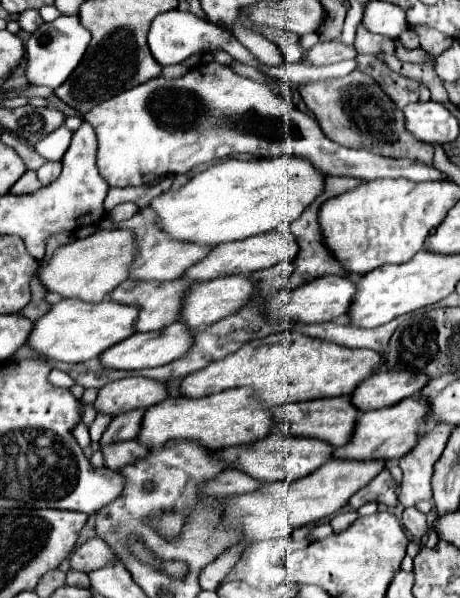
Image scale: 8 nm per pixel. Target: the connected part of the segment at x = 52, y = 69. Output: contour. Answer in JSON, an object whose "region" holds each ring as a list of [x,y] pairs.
{"region":[[[59,16],[49,24],[41,24],[27,40],[27,80],[29,84],[57,88],[77,68],[87,46],[91,42],[89,30],[79,22],[77,16]]]}

